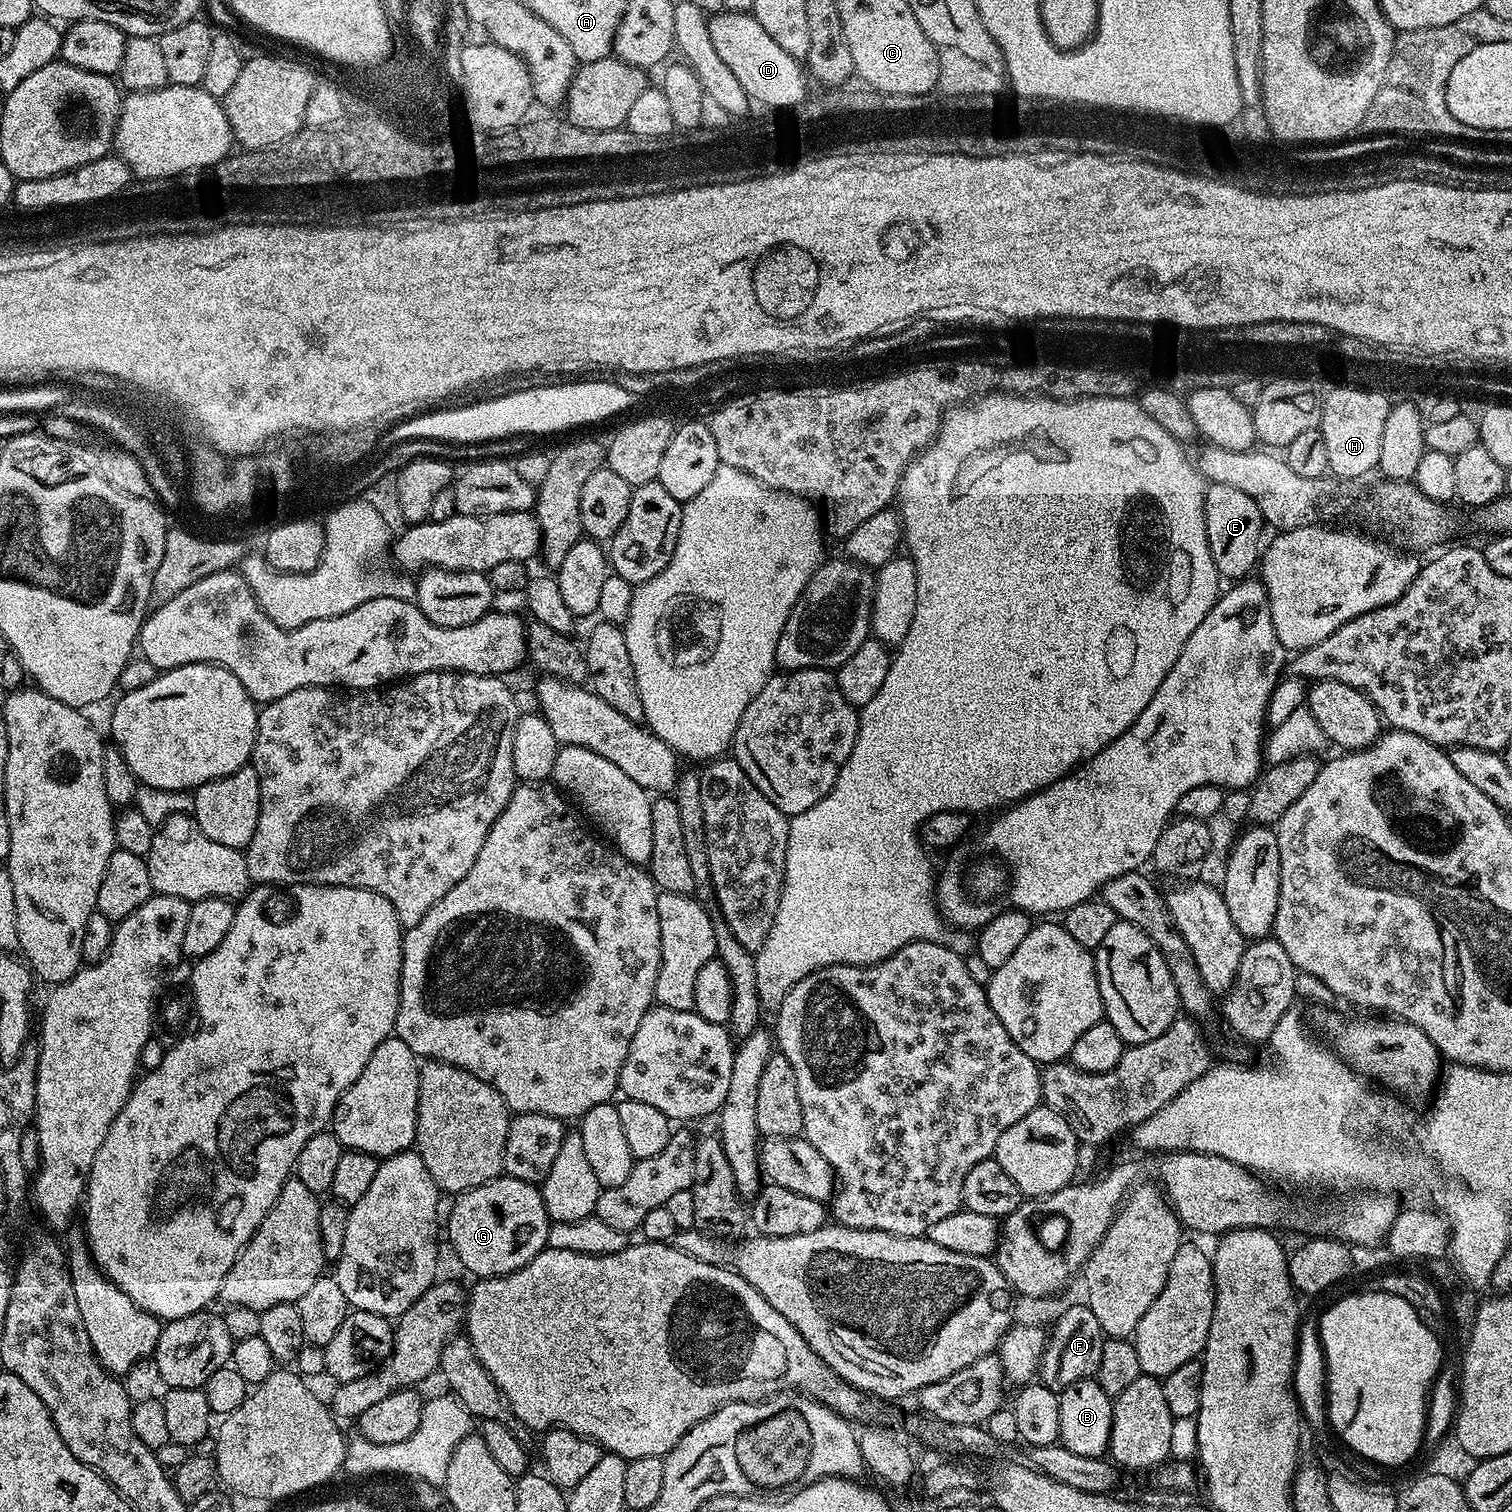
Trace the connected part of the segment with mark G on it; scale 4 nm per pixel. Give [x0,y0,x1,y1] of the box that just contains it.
[448,1174,550,1277]

